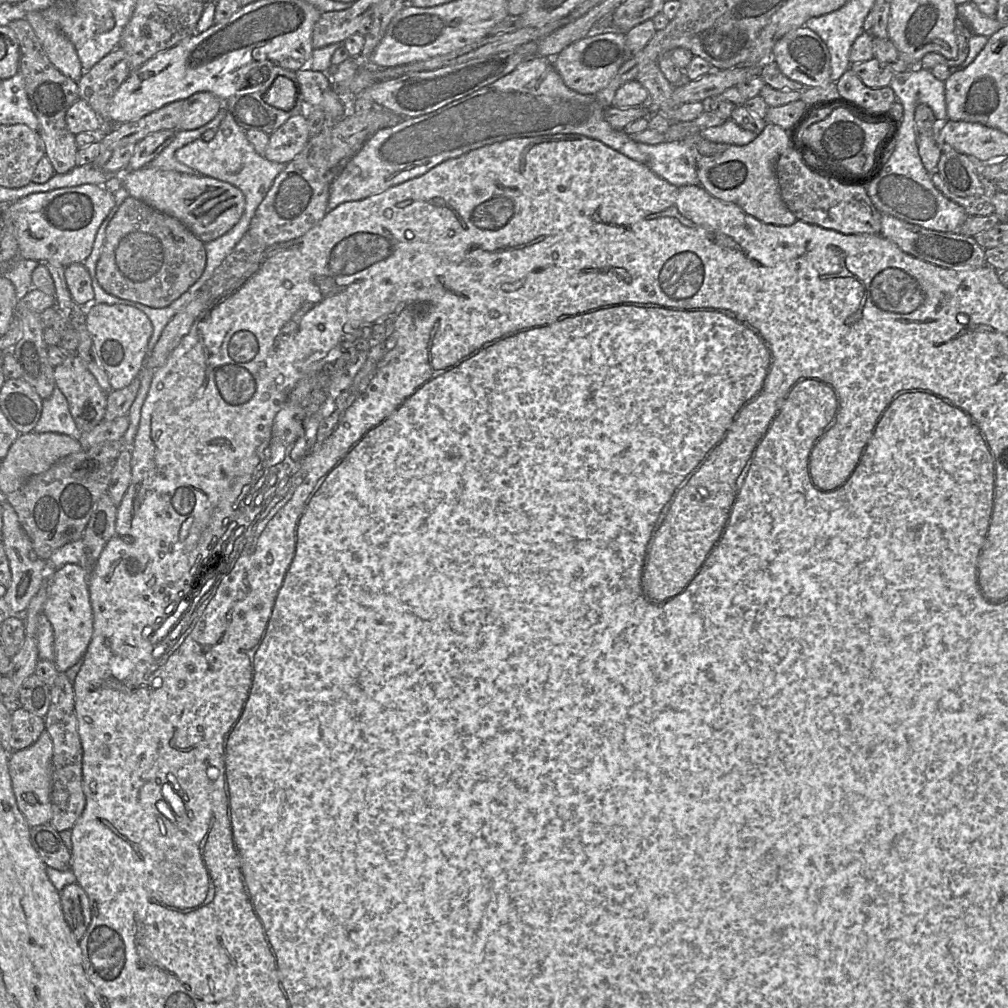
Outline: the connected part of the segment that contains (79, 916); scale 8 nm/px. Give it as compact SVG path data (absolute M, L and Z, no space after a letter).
M77 882L64 887L59 895L64 919L75 938L81 940L91 922L89 898Z

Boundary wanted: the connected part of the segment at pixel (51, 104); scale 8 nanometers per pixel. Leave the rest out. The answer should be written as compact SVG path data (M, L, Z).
M26 18L14 20L8 24L8 27L14 32L19 43L19 73L24 79L31 109L39 122L38 133L45 145L45 155L51 162L55 173L68 173L76 167L76 155L79 148L75 141L75 135L67 127L65 116L69 107L80 98L78 82L62 74L51 63Z

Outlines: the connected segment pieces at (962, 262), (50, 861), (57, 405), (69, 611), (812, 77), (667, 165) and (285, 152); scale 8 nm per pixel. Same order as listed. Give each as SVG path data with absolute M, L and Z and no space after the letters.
M882 214L880 235L895 243L905 253L943 268L971 270L986 265L985 249L975 241L974 237L961 233L930 230Z
M50 824L30 828L30 840L42 861L51 868L65 871L70 868L71 854L59 832Z
M57 386L50 397L43 399L41 417L33 431L57 432L78 439L81 431L71 414L65 395Z
M66 564L59 569L53 569L44 614L54 632L54 664L59 672L65 673L80 659L83 659L94 631L87 567Z
M801 26L786 33L774 45L770 58L789 79L805 87L828 89L831 84L830 53L824 41L808 27Z
M674 141L674 142L662 142L662 143L659 143L659 144L650 145L650 144L645 144L645 143L639 143L639 142L638 142L638 147L639 147L639 148L638 148L637 150L638 150L639 154L645 155L645 159L644 159L643 161L642 161L642 160L634 159L634 158L630 157L629 155L625 154L624 152L621 152L621 151L618 151L618 152L620 152L621 154L623 154L623 155L625 155L625 156L627 156L627 157L629 157L629 158L635 160L635 161L638 161L638 162L644 164L644 165L647 166L652 172L654 172L656 175L658 175L659 177L663 178L664 180L666 180L667 182L669 182L669 183L672 184L672 185L675 185L675 186L699 185L699 178L698 178L698 176L697 176L697 162L696 162L696 157L695 157L695 155L694 155L694 152L693 152L692 148L691 148L687 143L685 143L685 142L683 142L683 141Z
M305 114L292 116L270 134L264 156L270 161L287 164L305 148L310 137Z

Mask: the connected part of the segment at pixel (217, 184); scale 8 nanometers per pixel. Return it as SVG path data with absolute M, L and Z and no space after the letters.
M145 167L125 171L121 180L122 187L130 197L179 220L203 243L211 242L231 230L245 209L245 197L241 190L227 182L201 174L190 175Z

